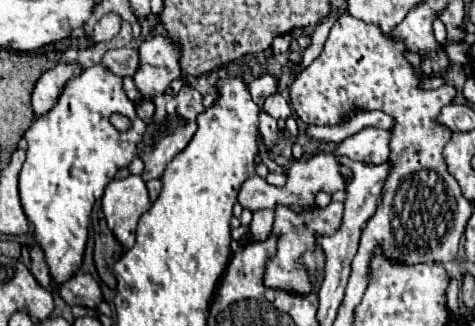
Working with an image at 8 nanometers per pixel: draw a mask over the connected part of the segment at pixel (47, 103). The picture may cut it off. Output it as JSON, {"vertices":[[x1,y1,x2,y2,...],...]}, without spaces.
{"vertices":[[58,63,54,69,46,71,32,93,32,109,36,115,46,115,54,105,56,99,60,97,60,91,64,89,64,83,68,83,68,79,74,79,76,75,80,75,82,69,78,63]]}

